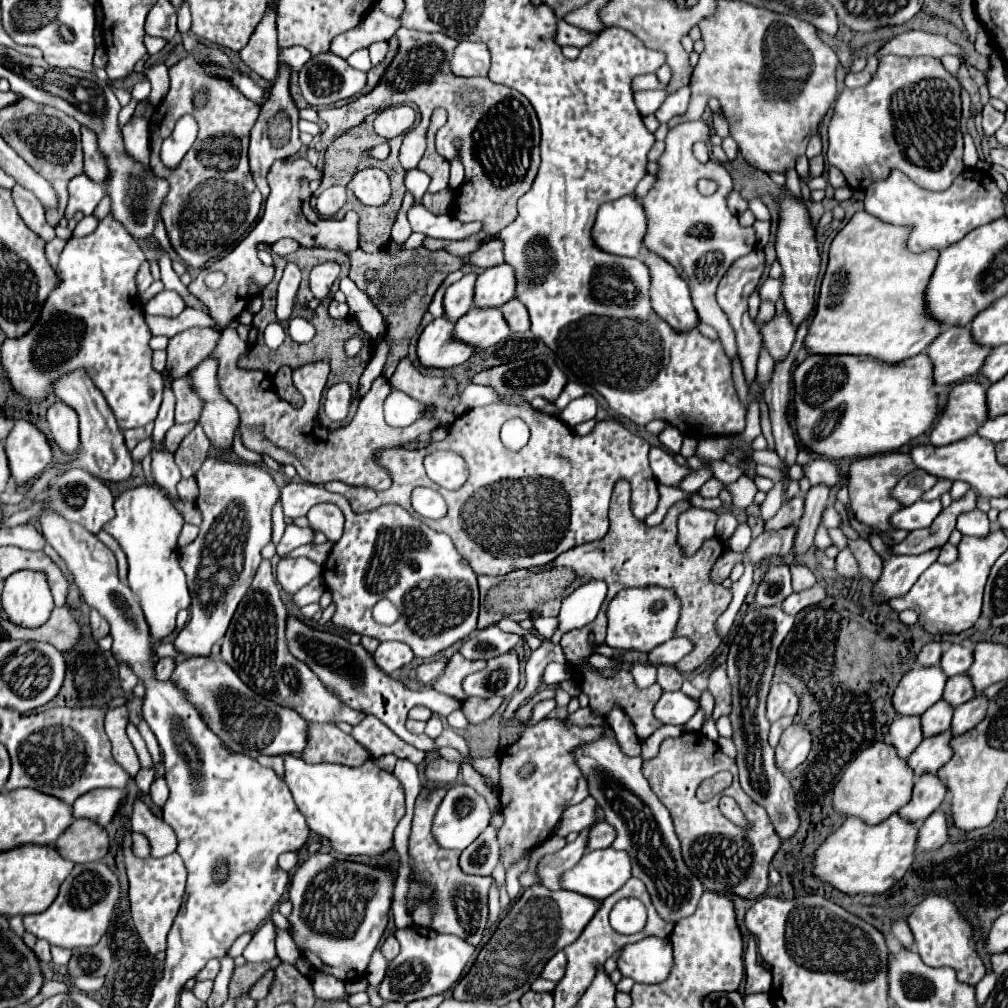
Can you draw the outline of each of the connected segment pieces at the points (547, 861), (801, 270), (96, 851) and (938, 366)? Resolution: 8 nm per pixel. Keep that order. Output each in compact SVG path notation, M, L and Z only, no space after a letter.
M584 829L580 831L580 835L576 837L574 843L568 843L562 851L554 853L554 855L548 855L540 861L538 865L538 873L542 877L542 883L544 887L556 891L556 889L562 889L560 881L562 881L562 875L566 871L570 871L586 853L586 847L588 847L588 837L590 837L590 829Z
M782 197L780 223L776 233L776 253L782 265L782 299L794 327L800 327L814 309L814 285L820 273L820 255L814 233L816 231L810 225L810 217L804 203L796 197Z
M74 819L74 823L56 841L60 855L74 863L100 861L110 849L108 831L90 819Z
M952 325L950 329L944 329L928 347L936 385L948 385L976 375L990 351L990 347L982 347L972 339L968 327Z

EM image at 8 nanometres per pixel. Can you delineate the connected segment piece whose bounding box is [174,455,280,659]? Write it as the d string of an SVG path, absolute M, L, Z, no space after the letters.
M222 455L206 457L194 475L200 487L196 505L202 513L202 525L196 541L180 549L180 567L188 577L192 595L190 621L178 633L174 647L182 659L210 657L212 645L218 643L230 619L248 591L254 573L262 561L262 547L272 537L272 509L280 499L280 487L264 467L242 459L226 459Z

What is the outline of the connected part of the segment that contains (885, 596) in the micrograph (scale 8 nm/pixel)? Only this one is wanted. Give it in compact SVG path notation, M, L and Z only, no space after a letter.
M876 533L870 535L870 545L884 559L882 577L878 579L878 583L874 583L876 601L888 601L890 597L904 595L916 583L916 579L938 559L938 555L942 551L942 547L934 547L926 553L910 555L910 557L892 555L890 549L886 547L886 543Z

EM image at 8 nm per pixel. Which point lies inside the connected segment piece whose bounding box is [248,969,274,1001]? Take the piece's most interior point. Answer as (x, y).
(260, 989)

